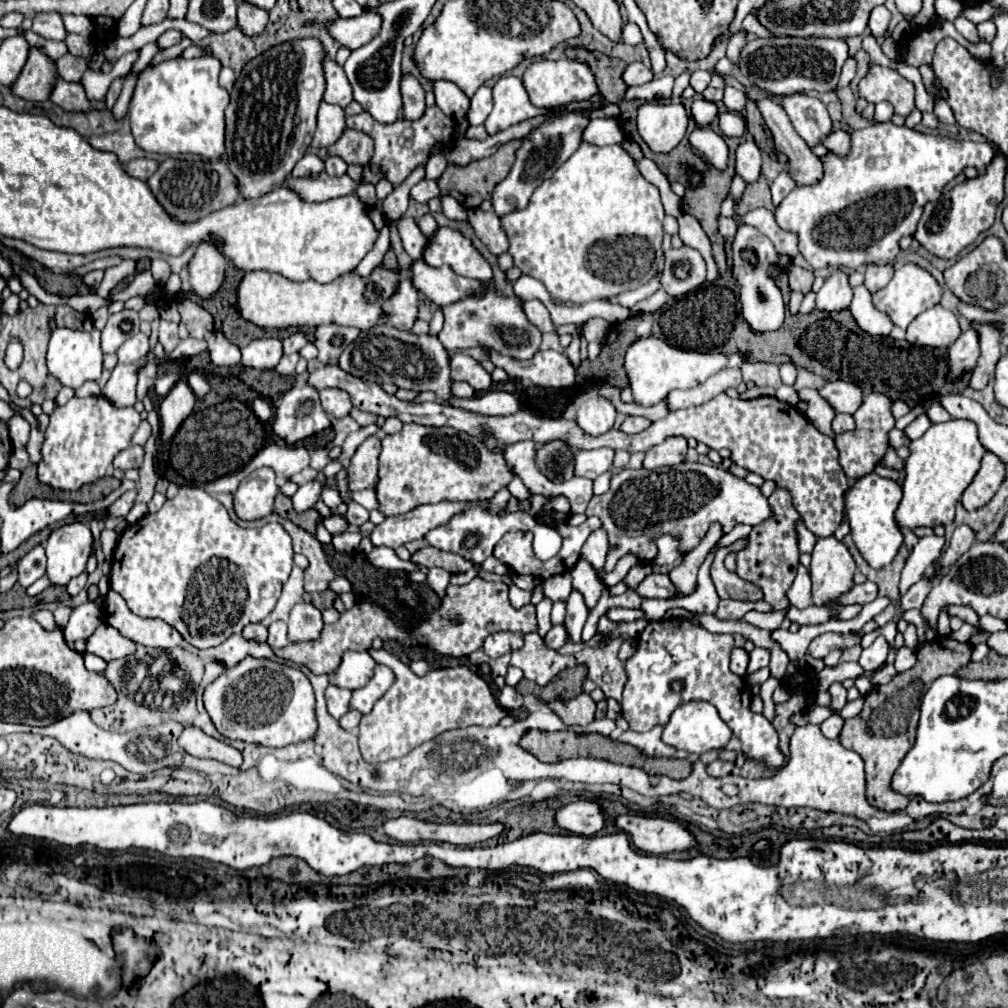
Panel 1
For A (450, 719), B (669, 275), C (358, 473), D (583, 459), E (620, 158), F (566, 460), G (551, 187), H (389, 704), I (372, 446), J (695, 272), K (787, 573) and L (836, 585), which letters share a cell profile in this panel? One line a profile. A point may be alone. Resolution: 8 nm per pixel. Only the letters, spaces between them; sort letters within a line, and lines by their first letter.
A H
B J
C I
D
E G
F
K
L

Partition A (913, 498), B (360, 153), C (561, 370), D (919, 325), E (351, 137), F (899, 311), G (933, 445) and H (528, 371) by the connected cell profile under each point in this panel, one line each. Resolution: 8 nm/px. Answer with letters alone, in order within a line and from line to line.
A G
B E
C H
D
F

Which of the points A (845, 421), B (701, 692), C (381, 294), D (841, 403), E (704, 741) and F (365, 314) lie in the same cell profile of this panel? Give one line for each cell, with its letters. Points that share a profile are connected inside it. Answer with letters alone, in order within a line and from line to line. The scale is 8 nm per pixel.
A
B
C F
D
E

